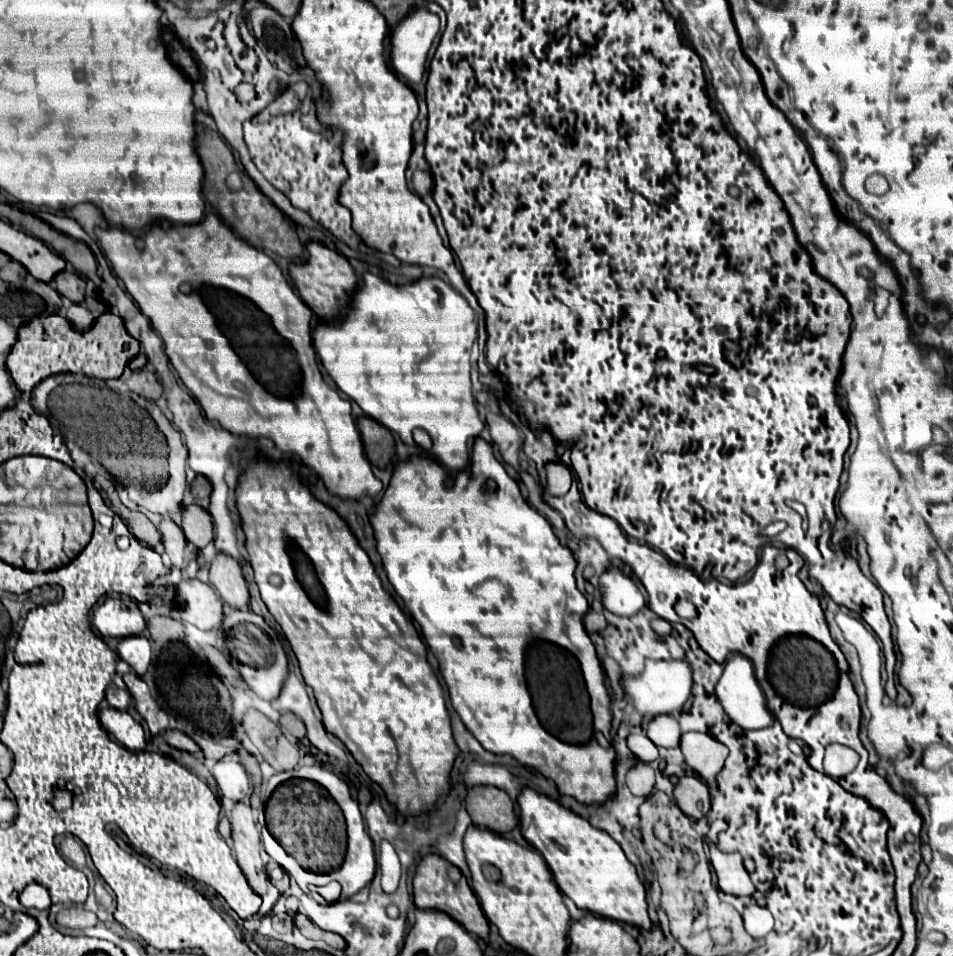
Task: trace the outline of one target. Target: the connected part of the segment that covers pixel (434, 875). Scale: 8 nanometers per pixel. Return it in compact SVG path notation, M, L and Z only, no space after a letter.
M438 854L422 856L422 860L416 866L414 878L412 878L412 898L414 898L416 908L432 908L432 910L446 912L458 924L462 924L470 934L478 934L478 936L486 938L488 936L488 920L480 908L476 894L470 890L466 880L460 880L458 884L454 884L448 878L446 868L448 868L448 860L444 856L438 856Z

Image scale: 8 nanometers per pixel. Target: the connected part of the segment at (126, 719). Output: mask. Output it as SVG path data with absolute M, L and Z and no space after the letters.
M106 706L100 710L98 718L100 718L100 724L104 726L104 730L108 734L112 734L124 748L136 746L136 748L130 748L132 752L146 748L146 738L144 738L142 726L126 710L116 710L116 708Z

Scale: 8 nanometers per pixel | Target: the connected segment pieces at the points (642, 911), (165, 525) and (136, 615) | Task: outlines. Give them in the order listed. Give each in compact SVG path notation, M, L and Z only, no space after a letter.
M528 786L518 796L520 806L520 832L528 844L532 844L546 860L558 888L574 900L574 904L592 914L604 918L630 922L640 928L650 928L646 890L640 882L634 866L624 856L616 840L604 830L592 828L588 820L564 808L546 794L540 794Z
M164 518L158 524L158 532L162 534L162 544L164 550L170 557L174 566L180 570L184 570L189 563L189 556L186 555L187 540L182 529L170 518Z
M108 598L94 608L92 626L102 636L126 638L140 634L146 628L146 622L132 598Z

